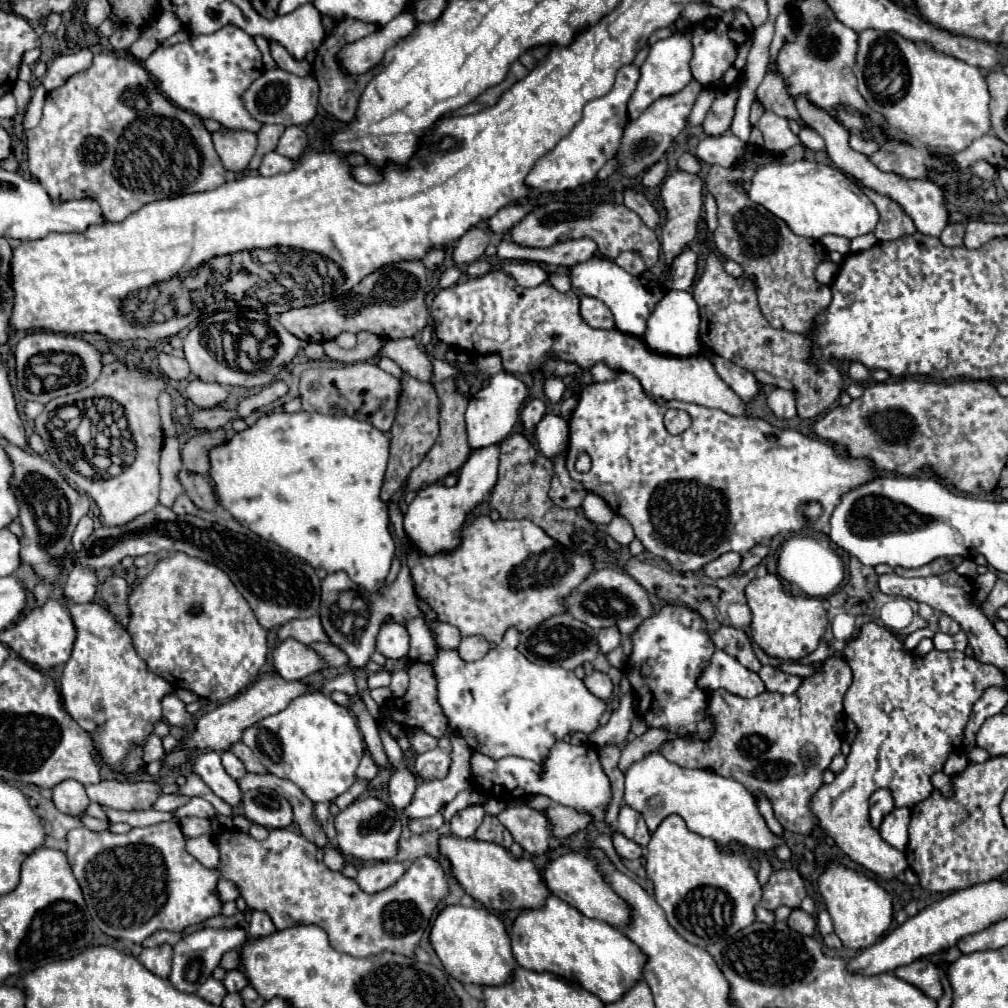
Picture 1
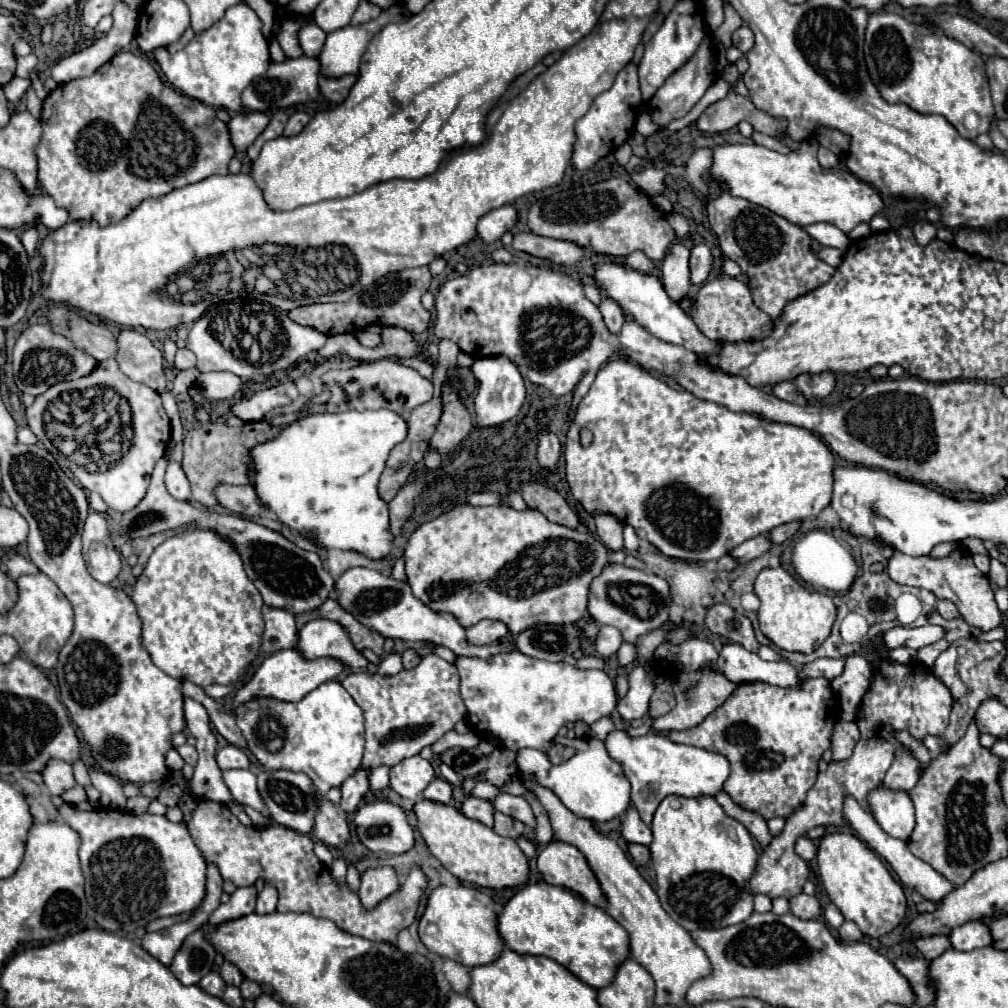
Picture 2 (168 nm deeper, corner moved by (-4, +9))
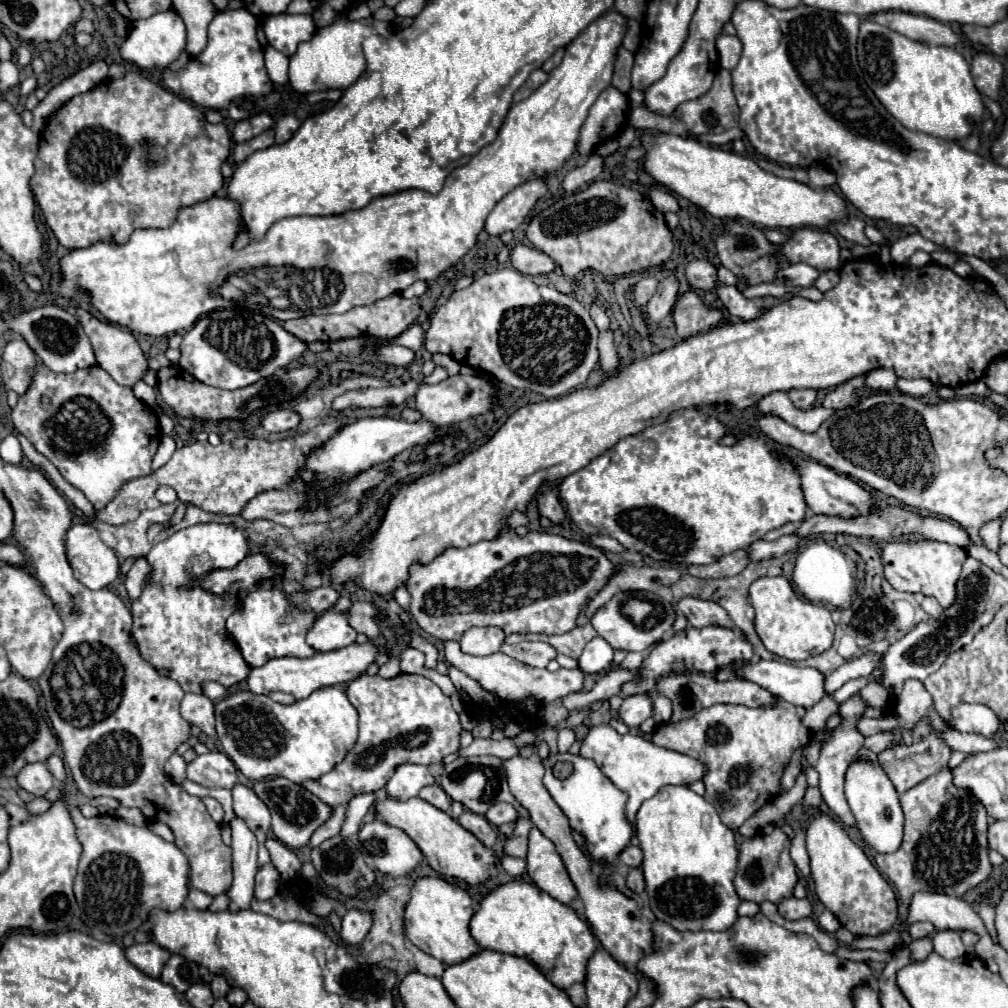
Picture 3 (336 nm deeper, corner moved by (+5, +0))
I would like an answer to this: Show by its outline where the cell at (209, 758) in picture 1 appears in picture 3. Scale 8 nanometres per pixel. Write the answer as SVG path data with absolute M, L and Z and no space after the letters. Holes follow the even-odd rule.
M236 784L236 788L232 788L232 796L234 796L236 816L246 820L248 828L256 834L256 838L260 842L258 864L270 862L270 854L264 846L268 832L270 832L270 810L268 810L268 806L256 796L256 792L252 788L246 788L242 784Z

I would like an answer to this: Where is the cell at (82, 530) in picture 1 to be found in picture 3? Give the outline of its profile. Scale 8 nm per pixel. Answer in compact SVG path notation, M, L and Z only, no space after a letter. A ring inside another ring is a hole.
M76 524L68 528L64 544L74 578L86 588L100 590L116 580L120 562L114 550L102 542L92 524Z

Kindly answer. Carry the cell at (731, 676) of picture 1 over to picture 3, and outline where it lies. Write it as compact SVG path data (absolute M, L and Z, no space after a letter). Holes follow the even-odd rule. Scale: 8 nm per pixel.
M760 660L756 664L744 664L740 668L740 676L756 682L758 686L766 688L774 696L778 696L794 706L802 706L806 710L810 710L814 704L818 704L826 696L826 690L824 690L826 674L816 668L808 668L808 666L794 666L794 664L776 662L776 660Z

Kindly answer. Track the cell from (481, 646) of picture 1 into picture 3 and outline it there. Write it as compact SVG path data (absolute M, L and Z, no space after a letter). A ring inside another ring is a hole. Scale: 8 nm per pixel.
M486 626L486 628L470 628L462 640L460 646L466 654L472 656L488 656L500 650L504 642L504 632L502 628L496 626Z

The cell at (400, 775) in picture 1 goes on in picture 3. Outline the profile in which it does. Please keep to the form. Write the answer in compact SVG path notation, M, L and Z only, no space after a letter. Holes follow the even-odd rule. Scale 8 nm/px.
M402 764L396 774L388 780L386 792L390 796L396 796L398 800L408 800L412 796L418 796L420 788L434 784L434 776L430 774L428 766L420 764Z

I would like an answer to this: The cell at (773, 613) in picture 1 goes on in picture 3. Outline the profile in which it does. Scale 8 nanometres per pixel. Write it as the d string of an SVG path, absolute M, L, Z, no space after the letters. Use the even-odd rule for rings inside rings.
M784 576L778 578L760 578L750 586L750 602L756 610L756 632L762 640L762 644L772 652L786 660L806 660L810 654L822 654L832 646L834 640L834 622L830 616L830 610L812 604L808 600L802 600L796 596L794 588Z

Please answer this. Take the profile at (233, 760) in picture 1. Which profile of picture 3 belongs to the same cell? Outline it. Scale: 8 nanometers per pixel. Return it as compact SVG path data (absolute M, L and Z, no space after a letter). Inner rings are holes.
M222 752L196 756L188 764L188 780L206 788L232 788L236 784L236 766Z

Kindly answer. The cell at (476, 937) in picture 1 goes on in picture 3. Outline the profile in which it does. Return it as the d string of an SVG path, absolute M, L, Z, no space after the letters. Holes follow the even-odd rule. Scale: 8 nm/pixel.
M440 876L418 878L410 890L410 900L404 910L406 936L414 946L442 960L444 964L458 964L460 960L466 960L478 952L478 946L468 932L472 912L472 898L460 886L454 886Z

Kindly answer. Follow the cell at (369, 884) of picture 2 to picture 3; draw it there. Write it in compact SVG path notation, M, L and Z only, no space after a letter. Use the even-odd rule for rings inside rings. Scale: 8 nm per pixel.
M350 910L344 918L342 918L342 930L340 930L340 938L346 944L360 944L364 940L364 936L368 934L368 928L372 926L372 920L368 920L368 914L360 912L360 910Z

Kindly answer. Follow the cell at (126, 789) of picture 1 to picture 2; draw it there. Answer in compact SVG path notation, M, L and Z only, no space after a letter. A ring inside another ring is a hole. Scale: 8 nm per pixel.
M83 761L73 763L73 771L75 771L75 779L77 779L79 785L83 785L83 787L89 787L91 785L91 779L87 775L87 767L83 765Z

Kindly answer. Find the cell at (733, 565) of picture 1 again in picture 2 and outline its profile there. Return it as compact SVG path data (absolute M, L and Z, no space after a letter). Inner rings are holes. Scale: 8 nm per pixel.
M759 535L759 537L753 537L749 541L743 541L741 545L737 545L735 549L729 551L729 555L737 561L737 563L747 563L759 555L763 555L765 551L771 549L771 543L767 539L767 535Z

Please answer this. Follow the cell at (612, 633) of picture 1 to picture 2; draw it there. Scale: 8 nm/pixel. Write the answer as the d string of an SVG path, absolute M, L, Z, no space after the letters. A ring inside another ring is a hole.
M603 625L599 629L599 635L597 635L597 653L601 657L611 657L617 653L617 649L621 647L623 639L621 639L621 631L615 629L615 627L609 627L609 625Z

